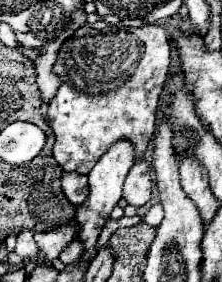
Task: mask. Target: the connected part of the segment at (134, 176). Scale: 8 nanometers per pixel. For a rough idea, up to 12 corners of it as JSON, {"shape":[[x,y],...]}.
{"shape":[[133,164],[123,186],[127,204],[141,208],[151,200],[149,164]]}

